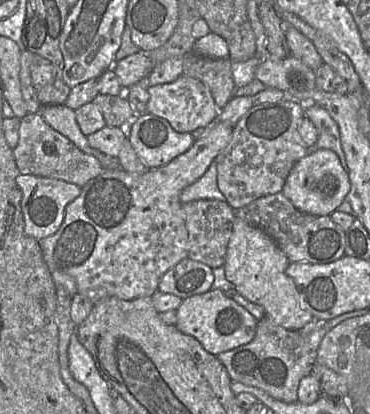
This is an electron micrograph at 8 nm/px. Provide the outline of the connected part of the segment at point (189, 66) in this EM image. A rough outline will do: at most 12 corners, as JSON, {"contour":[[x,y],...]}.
{"contour":[[190,52],[183,75],[201,81],[219,110],[233,97],[231,60]]}

